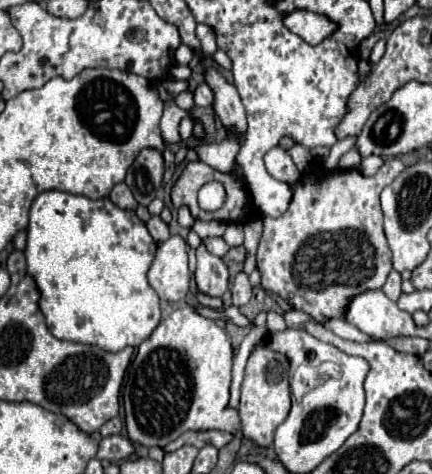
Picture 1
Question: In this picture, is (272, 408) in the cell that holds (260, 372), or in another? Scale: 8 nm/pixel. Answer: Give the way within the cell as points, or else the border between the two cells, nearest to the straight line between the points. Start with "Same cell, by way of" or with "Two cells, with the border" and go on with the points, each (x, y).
Same cell, by way of (264, 401)

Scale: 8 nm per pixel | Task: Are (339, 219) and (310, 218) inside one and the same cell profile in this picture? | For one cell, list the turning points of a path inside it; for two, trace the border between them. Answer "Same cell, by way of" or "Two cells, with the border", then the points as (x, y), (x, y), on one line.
Same cell, by way of (331, 224)

